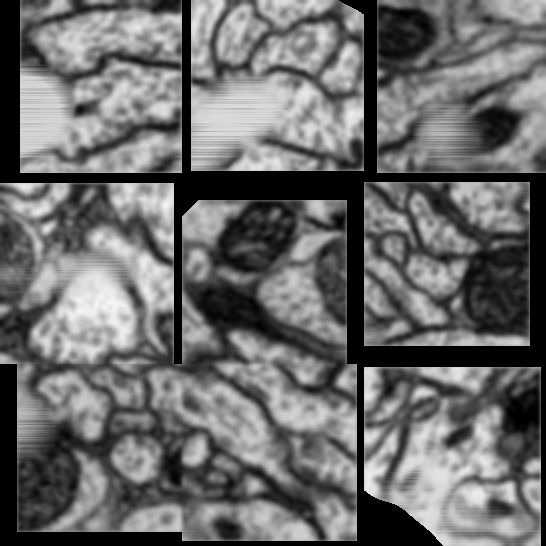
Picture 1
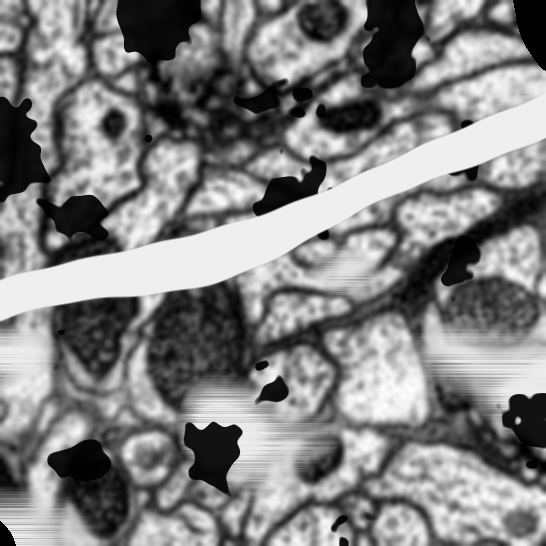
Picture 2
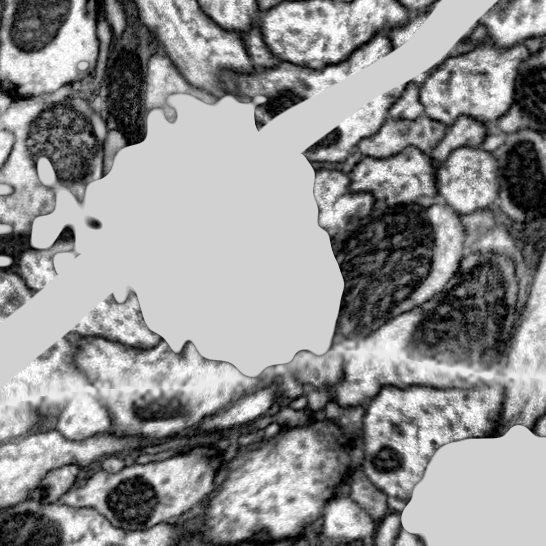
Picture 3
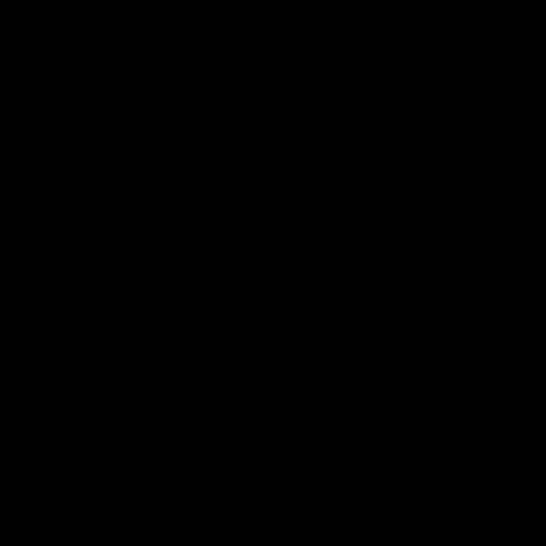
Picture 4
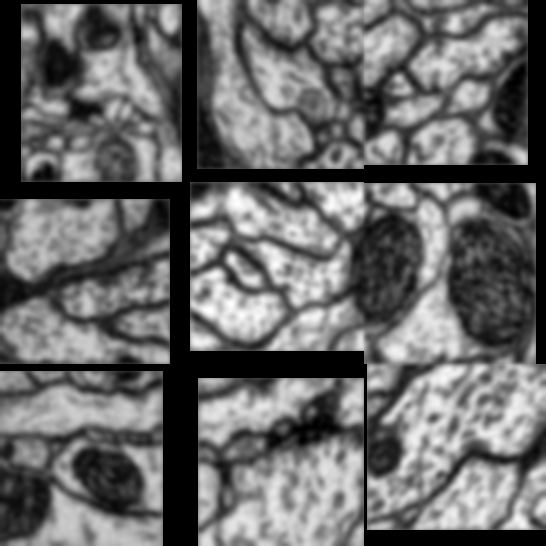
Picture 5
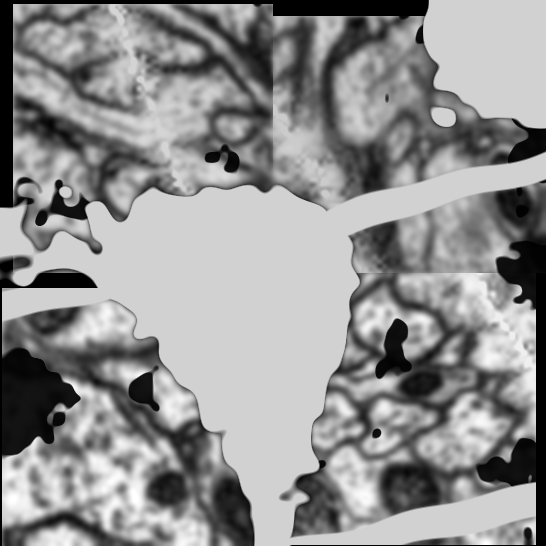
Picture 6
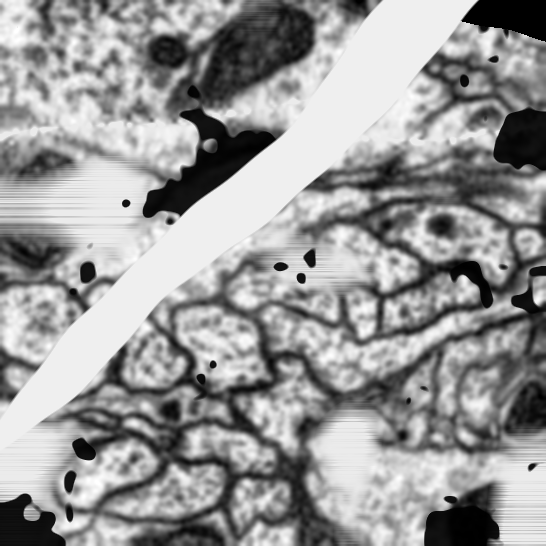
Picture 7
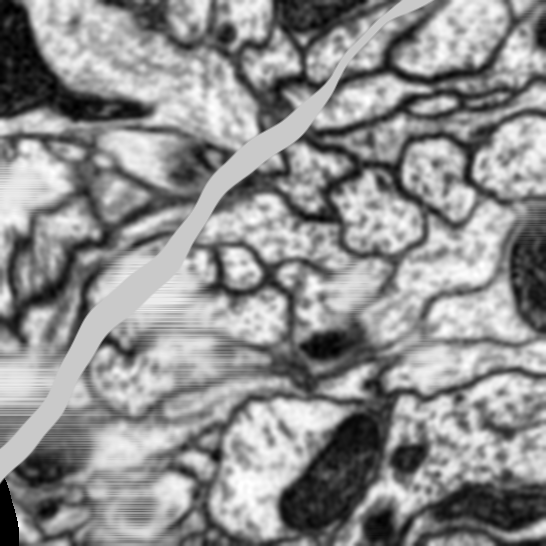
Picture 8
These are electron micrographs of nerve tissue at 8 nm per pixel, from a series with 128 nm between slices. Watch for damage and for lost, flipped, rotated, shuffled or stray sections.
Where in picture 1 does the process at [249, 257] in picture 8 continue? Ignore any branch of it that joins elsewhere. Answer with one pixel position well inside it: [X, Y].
[395, 247]

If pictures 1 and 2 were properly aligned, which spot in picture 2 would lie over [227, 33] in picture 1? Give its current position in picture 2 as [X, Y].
[416, 525]

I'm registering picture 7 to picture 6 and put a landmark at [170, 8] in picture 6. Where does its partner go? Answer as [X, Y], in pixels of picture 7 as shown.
[445, 337]

